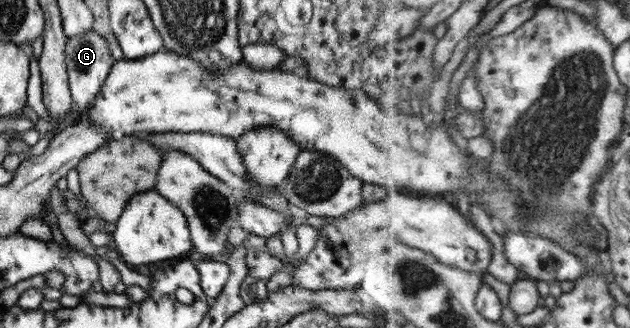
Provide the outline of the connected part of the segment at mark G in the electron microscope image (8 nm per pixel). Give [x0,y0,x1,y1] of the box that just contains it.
[64,30,114,113]

